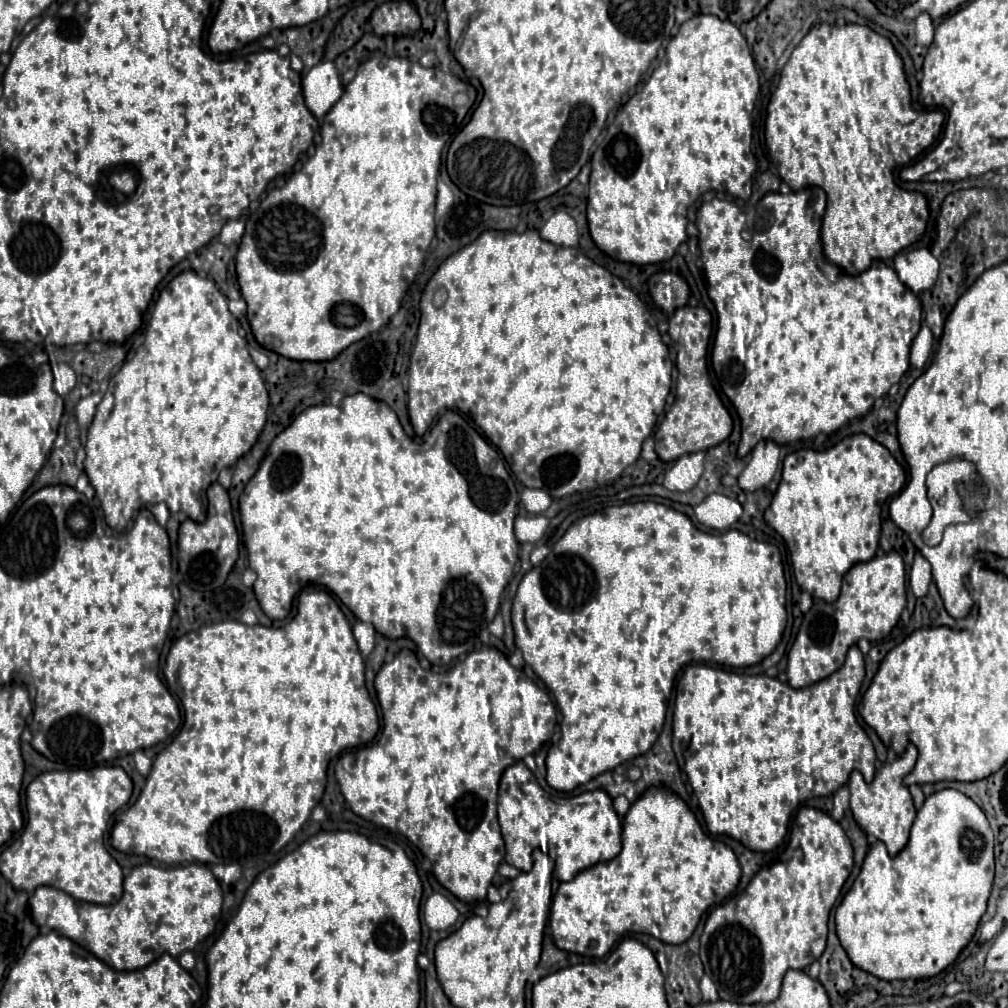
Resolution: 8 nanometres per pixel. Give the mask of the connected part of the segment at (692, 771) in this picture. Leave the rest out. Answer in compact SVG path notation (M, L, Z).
M853 646L849 650L847 660L841 670L837 670L829 678L825 678L813 686L801 688L801 690L793 690L789 684L781 684L779 680L769 678L769 676L739 676L739 674L725 672L721 668L711 668L711 666L703 666L703 664L693 664L693 666L685 668L685 672L677 684L677 698L675 698L675 712L673 712L673 736L675 736L677 744L683 746L683 758L685 758L683 770L689 778L689 784L693 786L693 792L699 798L699 806L701 806L705 824L711 834L725 834L729 838L735 838L745 848L749 848L753 852L769 852L769 850L775 850L777 846L783 844L791 814L801 806L801 802L811 800L815 796L835 794L841 786L847 784L849 774L853 770L859 770L865 776L865 782L873 780L873 776L875 776L875 750L873 750L873 744L867 738L865 730L859 726L859 722L855 718L855 700L859 696L863 676L865 676L865 664L863 664L863 654L859 652L857 646Z

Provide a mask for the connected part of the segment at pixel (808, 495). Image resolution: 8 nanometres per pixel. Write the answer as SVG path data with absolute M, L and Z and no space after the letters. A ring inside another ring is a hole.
M865 434L849 436L825 452L799 450L785 458L779 488L771 506L765 510L765 522L787 542L795 580L803 592L809 592L817 600L837 600L845 572L849 572L857 560L871 560L877 554L881 508L889 496L903 488L903 484L903 468L895 462L887 448Z

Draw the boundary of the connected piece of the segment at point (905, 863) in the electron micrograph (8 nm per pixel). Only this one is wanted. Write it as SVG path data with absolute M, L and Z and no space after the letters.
M941 790L937 794L931 794L925 800L925 804L921 806L921 810L917 812L917 818L913 822L907 846L895 858L891 858L887 854L887 848L885 848L883 842L875 842L875 846L867 852L863 868L861 868L853 888L845 894L843 902L839 904L839 908L835 912L837 936L839 936L841 946L845 948L845 952L849 952L849 960L853 960L853 964L857 964L857 968L877 976L879 980L889 980L891 982L891 980L927 980L927 978L933 978L939 972L943 972L947 966L951 966L957 960L957 956L961 954L961 950L973 938L973 934L977 930L977 924L979 924L981 916L985 914L987 900L989 900L989 894L991 894L991 884L993 884L993 832L989 828L989 822L985 818L983 810L971 798L963 796L957 790Z

